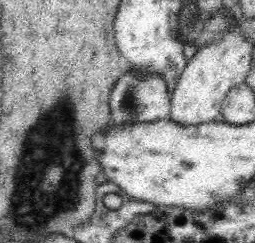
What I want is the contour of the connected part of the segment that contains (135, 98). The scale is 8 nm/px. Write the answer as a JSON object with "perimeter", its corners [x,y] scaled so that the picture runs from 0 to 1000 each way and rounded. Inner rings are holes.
{"perimeter":[[[502,292],[475,309],[427,395],[435,498],[447,514],[604,506],[667,481],[667,391],[635,309],[533,309]]]}

